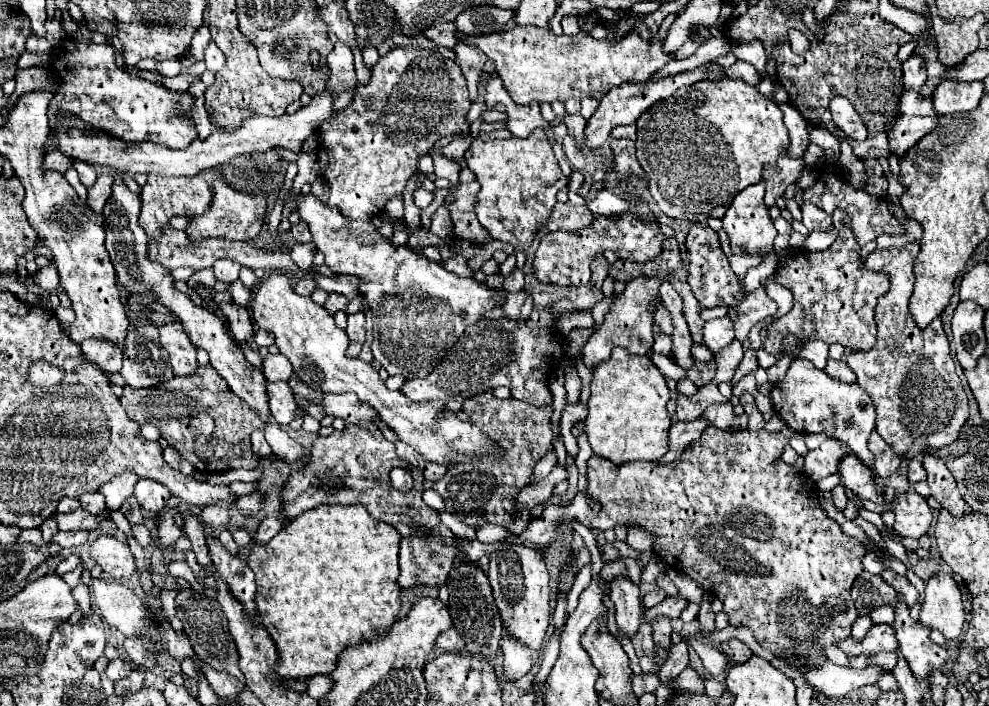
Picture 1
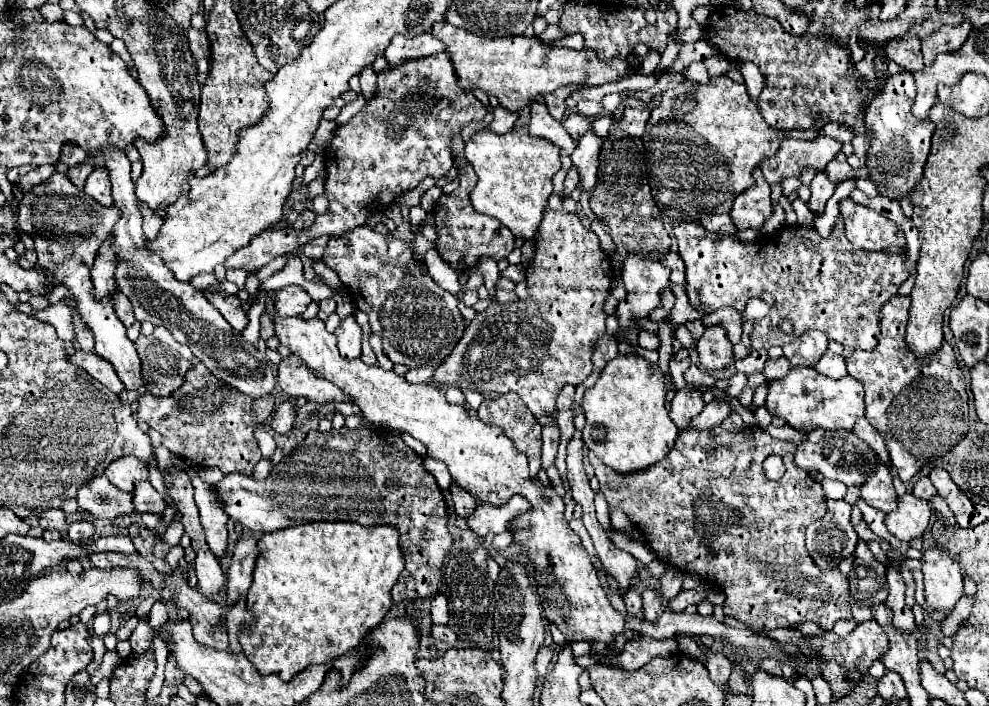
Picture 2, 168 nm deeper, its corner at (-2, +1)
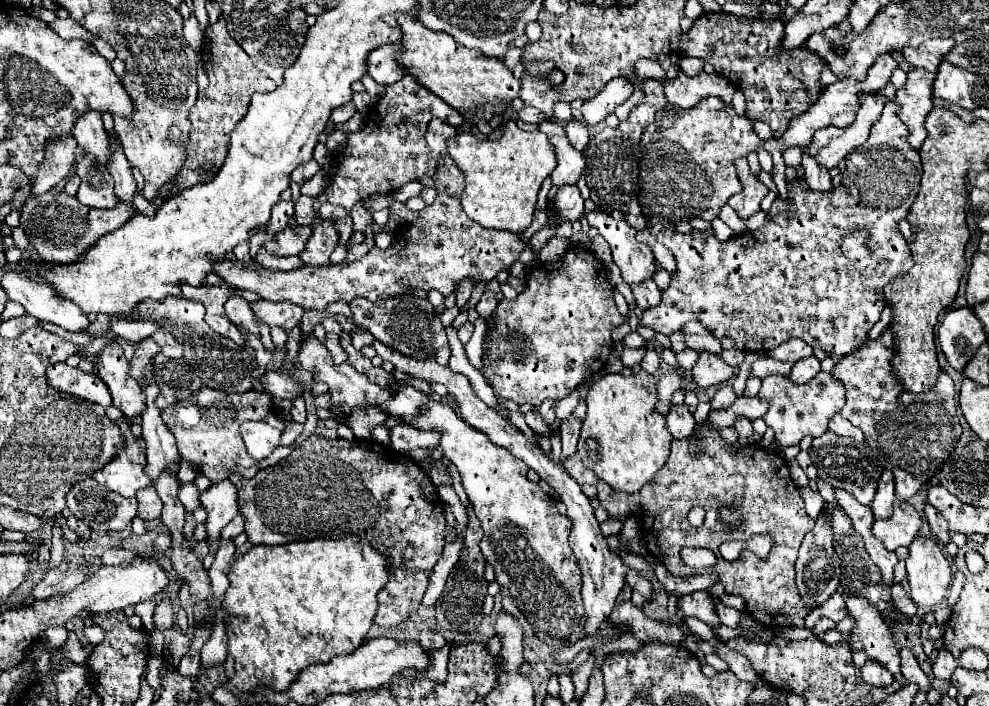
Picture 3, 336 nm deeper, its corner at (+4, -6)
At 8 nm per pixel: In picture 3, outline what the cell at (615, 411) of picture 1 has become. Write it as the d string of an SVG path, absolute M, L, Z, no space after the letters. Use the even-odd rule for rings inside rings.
M606 374L586 396L586 418L578 440L578 456L584 466L610 484L614 490L634 494L644 484L652 482L670 454L672 436L666 430L664 416L656 412L658 388L652 374Z

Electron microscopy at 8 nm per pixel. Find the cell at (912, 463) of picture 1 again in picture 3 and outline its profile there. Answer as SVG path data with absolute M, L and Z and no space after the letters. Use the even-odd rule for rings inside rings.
M924 504L924 514L926 514L926 520L930 524L930 532L934 536L934 540L944 546L948 542L948 522L946 518L932 506L932 504Z

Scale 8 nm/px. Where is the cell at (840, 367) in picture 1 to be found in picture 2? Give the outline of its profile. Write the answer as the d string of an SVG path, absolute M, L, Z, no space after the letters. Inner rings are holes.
M826 351L826 353L820 357L820 361L814 365L814 369L816 369L820 375L832 377L832 379L840 379L840 377L848 375L846 365L844 365L844 357L842 357L842 355L834 355L832 351Z

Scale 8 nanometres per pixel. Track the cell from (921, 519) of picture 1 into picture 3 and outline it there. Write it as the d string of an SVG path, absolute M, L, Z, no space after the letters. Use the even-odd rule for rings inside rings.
M894 502L894 514L886 520L874 522L874 536L884 542L888 550L896 550L898 546L910 546L918 536L922 526L920 514L908 502Z

